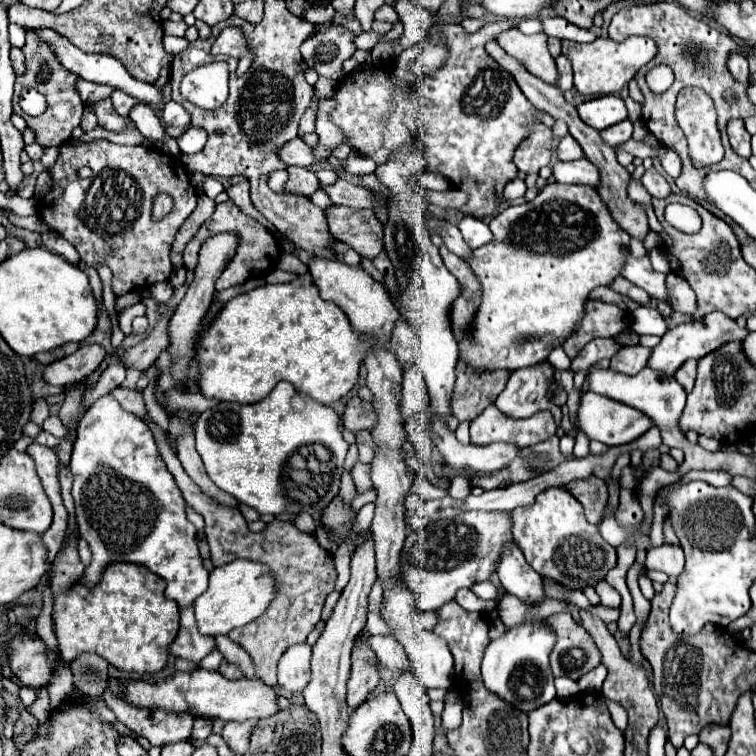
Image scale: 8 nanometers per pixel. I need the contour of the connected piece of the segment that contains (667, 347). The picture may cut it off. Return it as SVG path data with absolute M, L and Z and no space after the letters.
M717 311L709 313L705 319L701 321L693 321L693 323L683 323L677 325L673 329L669 329L657 347L653 347L653 353L647 361L647 367L651 367L653 371L665 375L665 377L673 377L677 373L677 369L687 361L687 359L701 359L705 357L709 351L715 351L717 347L721 347L721 343L727 343L729 339L745 339L747 337L747 329L739 329L737 323L733 319L729 319L727 315L721 315Z

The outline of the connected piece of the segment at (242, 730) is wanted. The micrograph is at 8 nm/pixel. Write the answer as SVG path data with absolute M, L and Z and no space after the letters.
M247 719L247 721L241 721L241 723L229 721L229 723L225 723L221 735L223 735L223 739L227 741L227 745L235 753L247 753L253 729L255 729L255 721L253 719Z

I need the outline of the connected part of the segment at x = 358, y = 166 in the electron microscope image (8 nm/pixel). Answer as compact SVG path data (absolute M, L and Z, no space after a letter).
M351 151L349 157L347 157L347 161L345 161L343 171L347 175L367 175L367 173L373 173L375 167L377 165L373 161L369 161L369 159L365 159L365 155L361 155L357 151Z

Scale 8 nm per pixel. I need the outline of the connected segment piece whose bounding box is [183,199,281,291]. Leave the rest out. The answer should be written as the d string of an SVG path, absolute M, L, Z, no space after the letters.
M229 199L225 203L219 203L215 213L201 225L201 229L197 231L197 235L187 243L185 251L183 251L183 267L189 269L189 271L195 271L197 269L197 263L199 263L199 251L201 251L201 245L213 237L213 235L219 235L219 233L233 233L237 235L239 239L239 245L237 245L237 251L235 251L235 257L227 263L227 267L223 269L221 277L217 279L215 283L215 289L221 291L221 289L227 289L227 287L233 287L233 285L241 285L245 283L247 279L255 277L257 273L259 275L267 275L269 271L275 269L277 265L277 259L281 255L281 249L279 249L279 243L275 239L275 235L265 229L261 223L257 223L255 219L249 219L247 215L241 215L241 211L237 211L237 205Z

